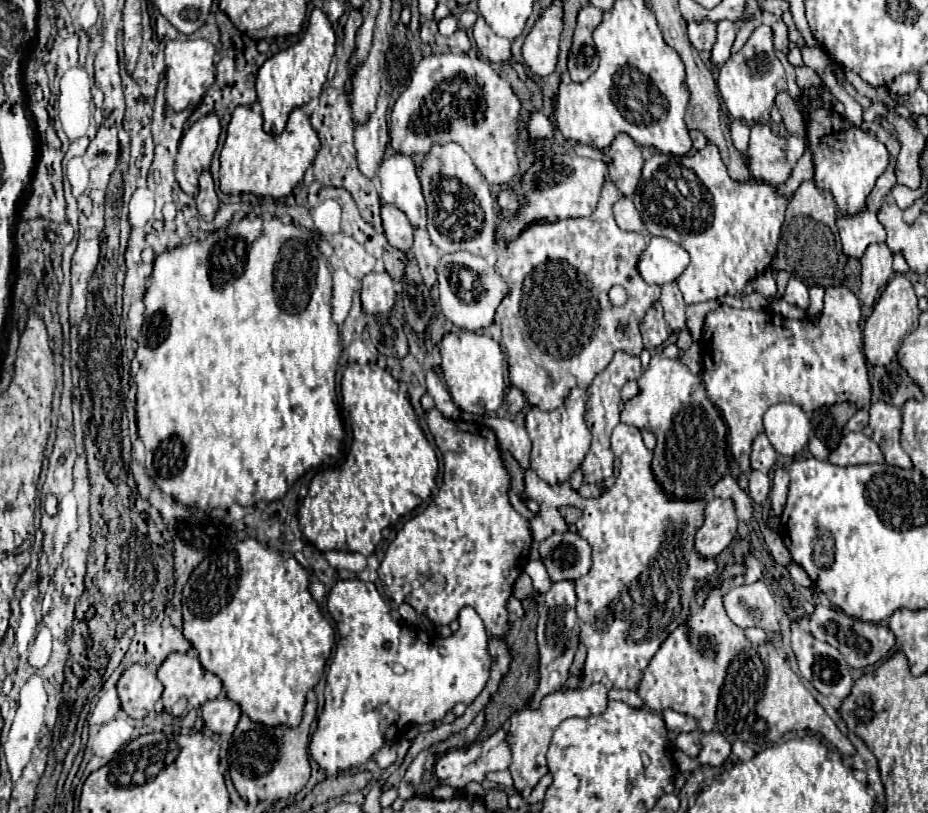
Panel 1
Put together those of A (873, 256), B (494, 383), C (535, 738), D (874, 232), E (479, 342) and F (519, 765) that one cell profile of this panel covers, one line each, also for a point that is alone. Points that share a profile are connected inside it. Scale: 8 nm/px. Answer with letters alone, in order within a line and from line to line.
A
B E
C F
D

